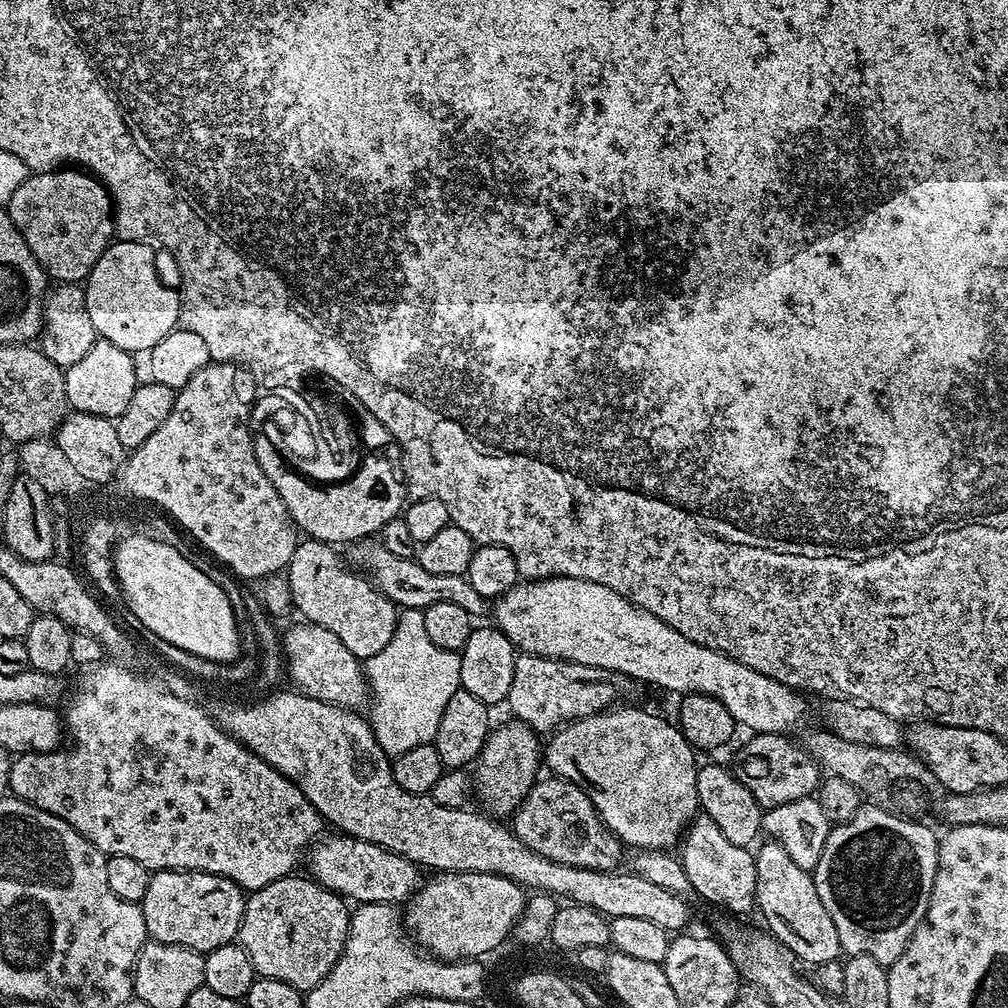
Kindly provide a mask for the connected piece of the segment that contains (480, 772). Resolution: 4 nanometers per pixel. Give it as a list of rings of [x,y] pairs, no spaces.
[[[511,723],[504,724],[501,728],[493,727],[489,731],[488,739],[480,748],[480,755],[474,761],[475,795],[476,792],[480,795],[481,802],[489,808],[487,811],[496,818],[504,818],[500,816],[507,817],[515,813],[521,802],[528,797],[528,791],[536,783],[538,779],[536,771],[542,768],[541,737],[526,724]]]

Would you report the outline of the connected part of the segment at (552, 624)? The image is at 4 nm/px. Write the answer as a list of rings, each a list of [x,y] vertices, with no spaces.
[[[550,576],[546,580],[518,582],[506,594],[495,597],[494,612],[495,608],[495,627],[504,632],[506,638],[510,638],[512,645],[521,653],[569,660],[572,664],[600,668],[605,674],[621,672],[624,676],[657,684],[668,692],[676,692],[675,694],[697,692],[713,696],[718,698],[718,702],[722,702],[722,706],[726,706],[726,710],[730,710],[730,718],[734,718],[736,725],[744,727],[745,724],[749,728],[747,731],[752,734],[792,734],[808,712],[808,704],[800,697],[803,695],[797,689],[766,674],[758,674],[758,670],[742,666],[742,662],[718,650],[710,650],[698,642],[690,642],[686,634],[678,634],[678,630],[662,622],[662,618],[630,603],[622,594],[610,590],[610,586],[602,586],[598,582],[569,576]]]

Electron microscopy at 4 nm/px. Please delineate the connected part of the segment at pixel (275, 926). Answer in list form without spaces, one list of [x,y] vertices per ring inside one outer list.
[[[300,875],[270,882],[245,899],[238,942],[250,954],[257,977],[286,982],[306,994],[338,962],[348,937],[350,908],[345,897]]]

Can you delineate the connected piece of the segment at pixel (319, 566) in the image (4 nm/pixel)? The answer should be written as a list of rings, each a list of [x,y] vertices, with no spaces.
[[[304,538],[297,543],[294,550],[294,558],[290,558],[286,575],[290,582],[292,591],[292,603],[297,613],[301,612],[305,621],[313,624],[321,624],[323,628],[332,628],[344,624],[345,633],[352,632],[356,624],[368,624],[368,632],[372,636],[380,635],[380,638],[387,638],[392,635],[393,625],[396,623],[398,609],[394,602],[390,602],[386,597],[381,596],[376,590],[376,585],[369,577],[346,566],[335,547],[330,544],[323,544],[321,540]]]

